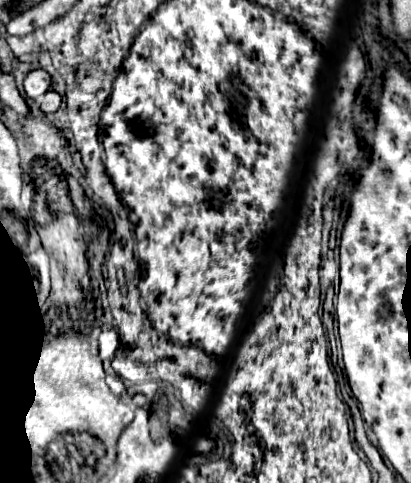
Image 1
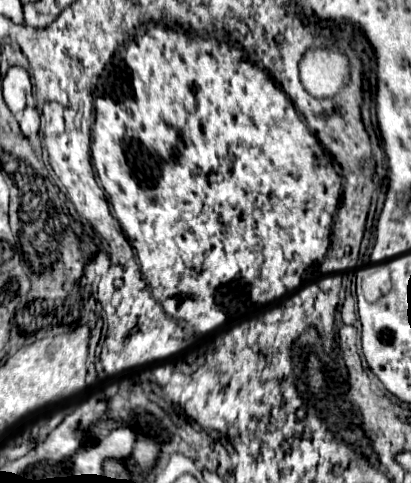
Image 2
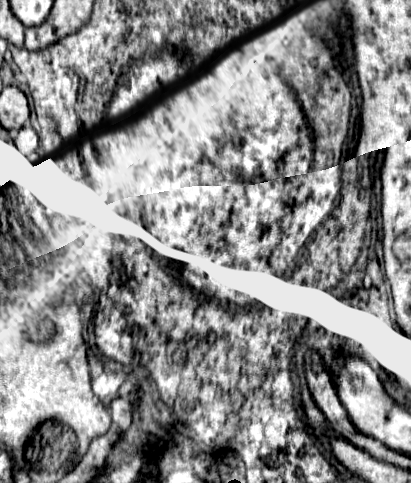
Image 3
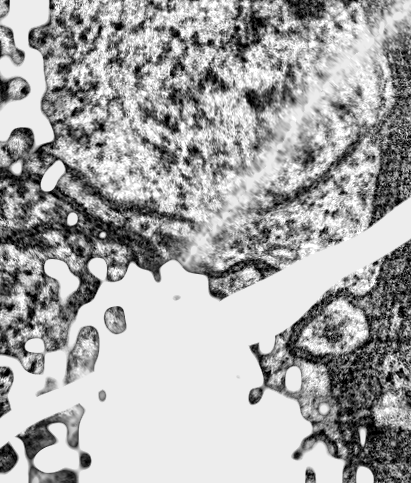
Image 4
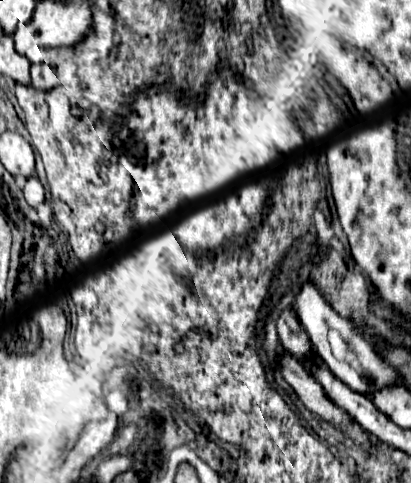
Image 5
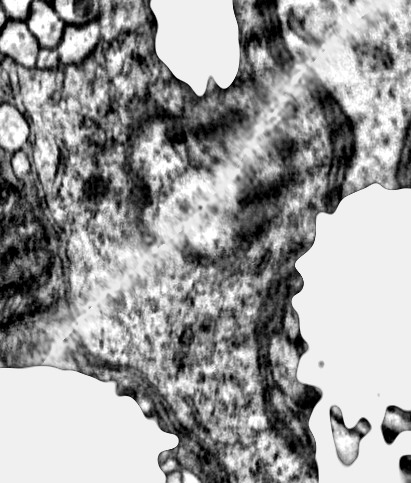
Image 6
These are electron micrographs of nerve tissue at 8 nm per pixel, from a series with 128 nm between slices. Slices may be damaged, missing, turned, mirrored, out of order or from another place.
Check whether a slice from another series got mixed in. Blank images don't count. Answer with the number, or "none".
4

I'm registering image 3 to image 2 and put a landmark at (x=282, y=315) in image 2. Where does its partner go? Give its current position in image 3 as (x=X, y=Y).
(x=292, y=327)

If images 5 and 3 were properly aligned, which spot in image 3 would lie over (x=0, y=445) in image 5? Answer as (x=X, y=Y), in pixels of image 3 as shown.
(x=19, y=425)

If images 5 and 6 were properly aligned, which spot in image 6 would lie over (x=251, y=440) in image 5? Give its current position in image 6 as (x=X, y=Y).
(x=242, y=442)

